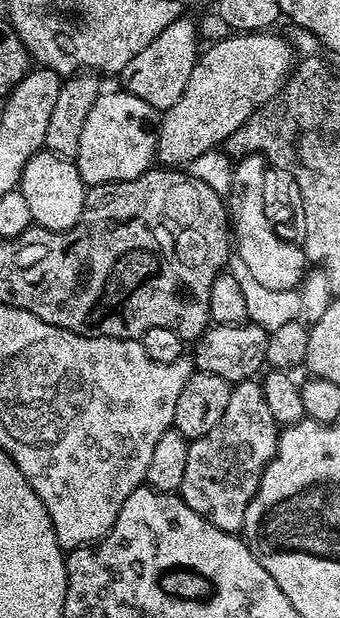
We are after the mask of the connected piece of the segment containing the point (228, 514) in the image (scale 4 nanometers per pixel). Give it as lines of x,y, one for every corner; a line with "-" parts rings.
256,378
234,383
232,388
227,409
223,409
223,417
215,421
215,429
207,429
203,437
190,442
187,449
187,470
183,472
183,485
179,494
184,503
191,505
191,509
195,509
199,517
211,521
215,529
241,533
245,530
247,505
251,505
251,497
255,497
259,489
265,466
273,460
273,455
277,452
279,424
275,421
275,417
271,417
267,397
263,397
263,389

